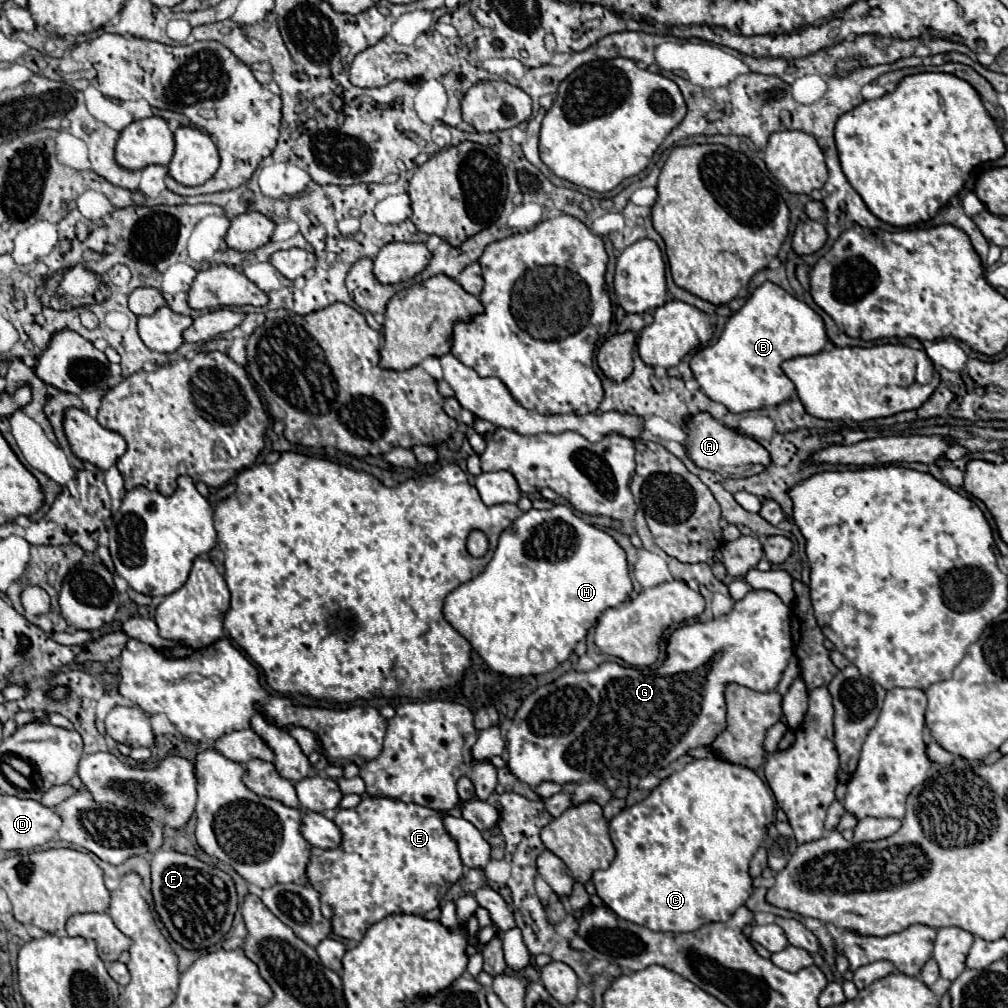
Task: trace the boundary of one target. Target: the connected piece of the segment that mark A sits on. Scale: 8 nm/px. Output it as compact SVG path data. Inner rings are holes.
M697 412L693 416L687 416L685 428L687 428L685 450L693 464L711 472L719 472L723 478L749 478L763 472L771 462L769 452L755 438L727 428L725 424L717 422L709 412Z

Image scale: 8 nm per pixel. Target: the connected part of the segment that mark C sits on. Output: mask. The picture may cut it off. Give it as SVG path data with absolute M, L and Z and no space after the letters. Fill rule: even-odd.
M705 758L705 760L693 760L689 762L683 770L671 774L669 778L661 780L661 784L641 802L637 802L631 808L625 808L623 812L619 812L611 824L609 824L609 832L611 832L611 842L617 850L615 860L611 862L611 866L607 870L597 870L593 874L593 884L597 890L597 896L623 920L641 924L649 930L655 932L693 932L697 928L701 928L703 924L713 924L713 922L727 922L731 918L731 914L745 904L745 900L751 896L753 892L753 880L749 876L749 860L753 858L755 850L761 846L761 842L765 840L767 834L767 826L775 820L775 802L773 796L769 792L769 788L763 784L763 780L749 768L745 766L737 766L731 762L725 762L721 758Z

